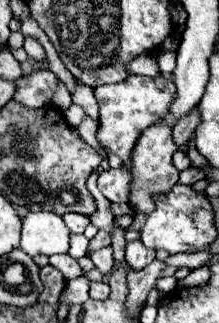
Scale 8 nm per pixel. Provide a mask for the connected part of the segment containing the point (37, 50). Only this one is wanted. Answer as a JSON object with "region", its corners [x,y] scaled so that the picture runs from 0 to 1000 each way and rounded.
{"region":[[[123,111],[114,130],[105,130],[105,149],[114,149],[114,161],[123,161],[142,180],[160,180],[160,186],[205,186],[205,155],[196,155],[196,142],[169,130],[169,118]]]}

